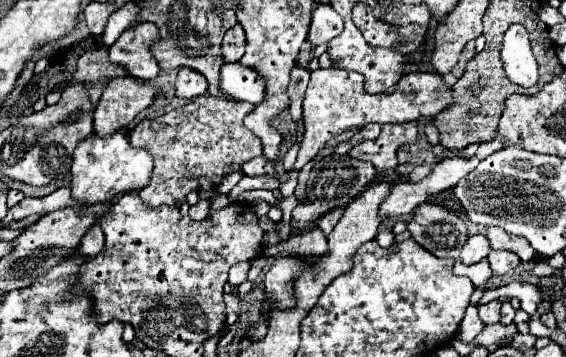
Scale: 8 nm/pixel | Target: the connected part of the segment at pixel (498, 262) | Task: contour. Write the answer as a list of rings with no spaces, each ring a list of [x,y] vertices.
[[[494,250],[488,254],[488,262],[492,268],[494,276],[504,276],[508,272],[512,272],[514,268],[518,268],[522,264],[522,260],[518,258],[518,254],[508,252],[508,250]]]

